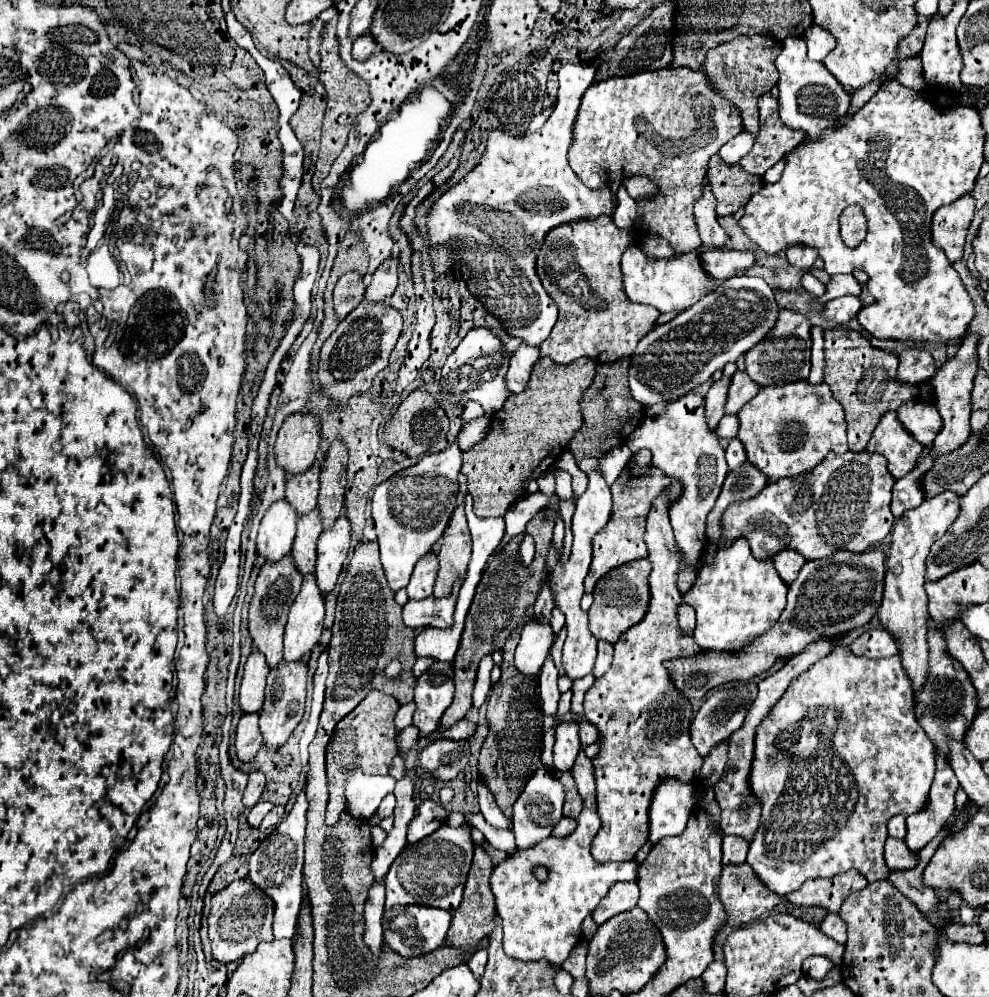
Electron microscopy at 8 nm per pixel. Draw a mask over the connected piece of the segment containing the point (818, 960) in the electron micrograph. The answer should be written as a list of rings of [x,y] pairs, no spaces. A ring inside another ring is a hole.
[[[810,957],[808,961],[804,961],[802,965],[802,973],[816,979],[816,981],[824,981],[832,969],[836,969],[836,963],[830,963],[826,957]]]

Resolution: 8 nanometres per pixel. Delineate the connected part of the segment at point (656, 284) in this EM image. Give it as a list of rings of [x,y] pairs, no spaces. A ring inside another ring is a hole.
[[[632,243],[632,247],[626,249],[621,262],[622,283],[628,299],[632,303],[644,303],[656,307],[660,313],[670,311],[686,311],[686,307],[694,305],[702,295],[708,295],[716,287],[712,275],[706,275],[702,269],[698,253],[684,253],[670,259],[648,259],[642,249]]]

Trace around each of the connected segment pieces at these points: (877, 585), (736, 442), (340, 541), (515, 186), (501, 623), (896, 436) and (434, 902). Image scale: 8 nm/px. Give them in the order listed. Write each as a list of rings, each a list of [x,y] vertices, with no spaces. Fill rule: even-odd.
[[[880,549],[864,553],[836,551],[826,561],[806,561],[796,581],[790,585],[786,609],[768,633],[764,633],[738,653],[704,651],[692,657],[674,659],[666,663],[666,669],[670,671],[670,681],[688,699],[702,699],[710,689],[722,683],[734,679],[746,681],[768,671],[776,661],[790,659],[818,637],[834,637],[838,633],[848,633],[856,627],[866,625],[876,615],[876,609],[882,603],[884,573],[886,555]]]
[[[738,437],[730,439],[730,445],[726,447],[726,461],[730,469],[736,469],[746,461],[746,449],[742,447],[742,441]]]
[[[340,515],[330,531],[324,531],[318,539],[318,559],[316,559],[316,583],[322,595],[328,595],[338,579],[338,573],[348,557],[350,549],[350,523]]]
[[[562,65],[558,71],[558,103],[554,105],[544,127],[522,137],[508,135],[502,129],[490,131],[488,145],[480,163],[444,195],[440,195],[426,211],[426,247],[434,267],[434,277],[446,275],[446,267],[450,267],[444,263],[446,257],[462,257],[462,279],[470,283],[470,275],[474,275],[474,271],[482,267],[482,255],[490,255],[490,251],[498,247],[498,243],[490,239],[490,231],[486,231],[494,215],[510,215],[510,211],[514,211],[514,219],[522,223],[522,231],[526,231],[526,237],[534,239],[534,235],[538,235],[540,247],[544,235],[560,223],[574,219],[594,219],[602,213],[612,213],[616,203],[612,203],[610,189],[588,189],[570,169],[566,157],[580,97],[592,85],[594,73],[596,67],[592,65]]]
[[[542,509],[526,525],[526,531],[516,535],[516,537],[512,537],[510,543],[504,545],[504,549],[500,553],[490,557],[488,565],[484,567],[482,579],[480,579],[480,583],[476,587],[476,595],[474,595],[470,611],[466,615],[466,627],[464,627],[464,633],[462,633],[460,649],[458,649],[456,659],[454,659],[456,693],[454,693],[452,705],[442,715],[442,725],[444,727],[450,727],[452,723],[456,723],[458,719],[462,719],[468,713],[468,709],[472,707],[472,691],[474,691],[474,681],[476,681],[480,659],[486,657],[486,655],[492,655],[494,651],[502,651],[504,643],[520,627],[520,623],[526,617],[528,607],[534,603],[538,587],[540,587],[540,581],[544,577],[544,571],[542,571],[544,569],[544,557],[546,557],[550,541],[552,541],[554,521],[556,521],[554,511]],[[526,535],[534,537],[536,555],[534,555],[534,561],[524,567],[522,561],[520,561],[520,543],[522,543],[522,539]]]
[[[888,411],[874,429],[866,451],[884,455],[888,459],[888,471],[900,479],[916,467],[924,445],[914,441],[914,437],[902,429],[896,411]]]
[[[442,825],[438,831],[428,835],[426,839],[406,845],[398,859],[394,859],[388,875],[386,875],[386,905],[428,905],[446,911],[454,911],[462,901],[462,889],[468,877],[468,869],[472,863],[474,841],[472,827],[460,825],[450,827]]]

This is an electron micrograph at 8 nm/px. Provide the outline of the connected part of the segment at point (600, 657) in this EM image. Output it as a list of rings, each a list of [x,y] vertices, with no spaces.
[[[599,640],[597,645],[597,658],[594,665],[594,677],[602,677],[608,669],[610,669],[612,663],[612,651],[614,651],[614,645],[604,640]]]

